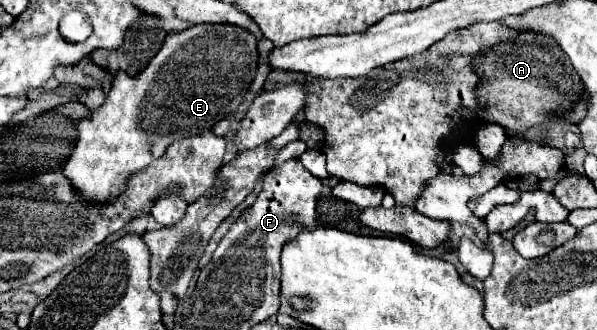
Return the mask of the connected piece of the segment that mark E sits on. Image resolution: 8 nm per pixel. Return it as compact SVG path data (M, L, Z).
M200 24L178 34L168 34L160 52L140 72L140 76L126 76L118 72L114 84L106 96L106 102L92 112L90 120L84 118L78 124L80 138L64 166L64 176L72 182L72 188L84 202L112 202L124 192L126 182L132 174L144 170L152 160L166 152L166 148L184 138L202 134L214 128L220 120L234 114L250 88L258 66L256 38L244 28L230 24Z

